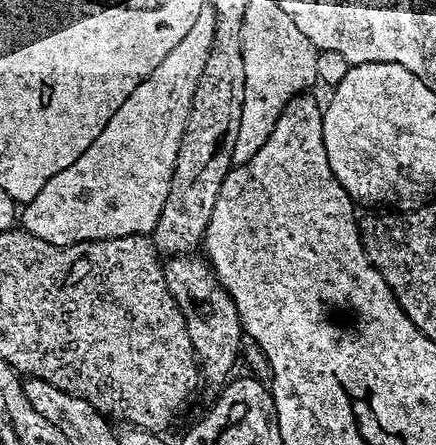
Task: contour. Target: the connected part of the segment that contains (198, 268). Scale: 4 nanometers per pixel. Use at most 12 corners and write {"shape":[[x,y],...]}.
{"shape":[[173,256],[165,281],[203,378],[225,385],[243,331],[201,256]]}

